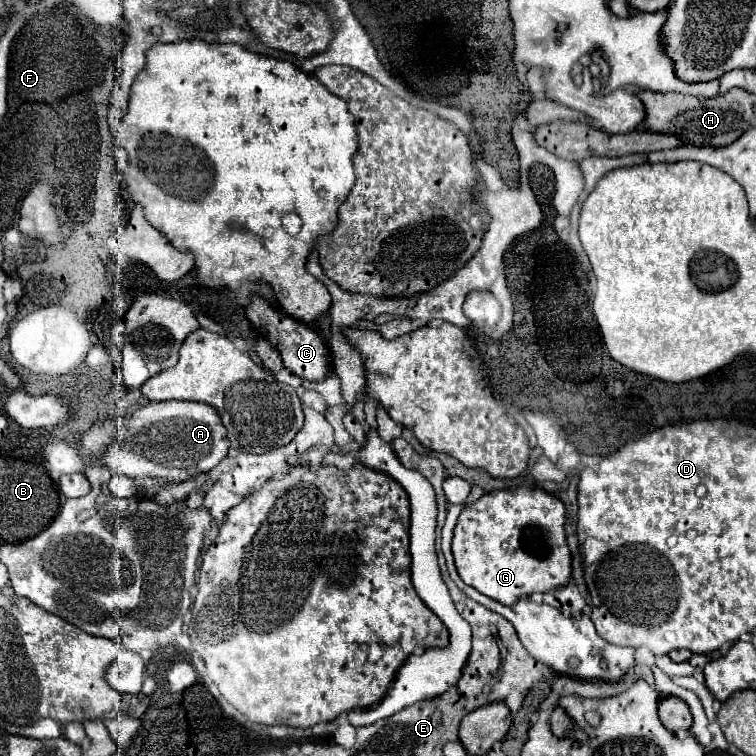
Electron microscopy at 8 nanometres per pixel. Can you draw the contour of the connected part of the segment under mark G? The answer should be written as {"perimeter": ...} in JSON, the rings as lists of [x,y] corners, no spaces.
{"perimeter":[[[517,486],[489,492],[475,504],[467,504],[459,516],[453,536],[453,556],[459,576],[481,594],[511,606],[533,592],[549,592],[571,580],[571,550],[565,540],[565,504],[539,486]]]}

